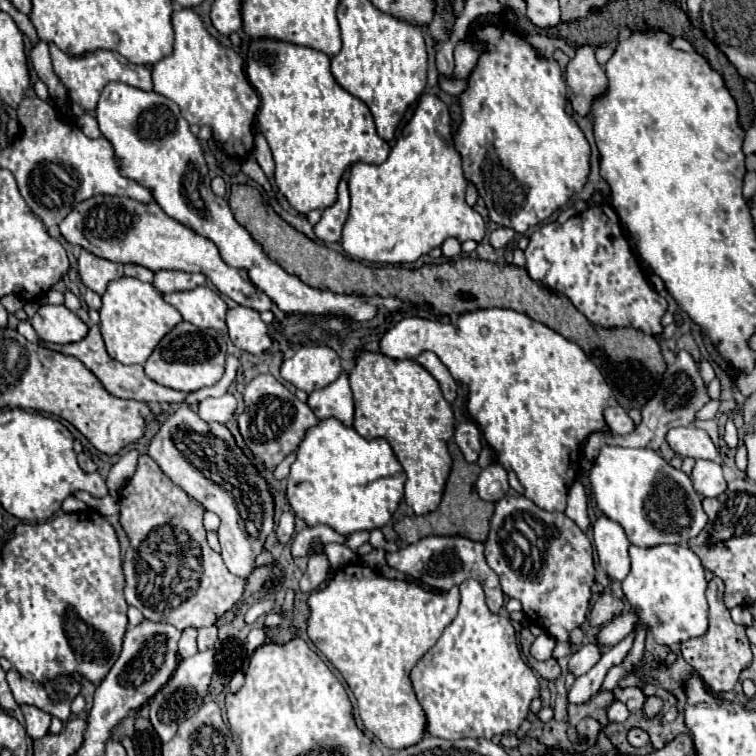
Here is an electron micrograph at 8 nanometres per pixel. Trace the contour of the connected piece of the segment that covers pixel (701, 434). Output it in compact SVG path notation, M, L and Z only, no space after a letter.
M695 426L685 428L671 428L667 432L669 446L681 456L681 458L705 458L705 460L719 460L717 448L711 442L709 434L705 430L699 430Z

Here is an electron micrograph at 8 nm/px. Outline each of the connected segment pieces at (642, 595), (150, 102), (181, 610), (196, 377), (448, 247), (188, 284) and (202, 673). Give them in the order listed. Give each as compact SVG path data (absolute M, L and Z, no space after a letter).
M659 544L659 546L651 546L651 548L641 548L641 546L629 546L629 556L631 556L631 572L629 576L623 580L623 592L625 592L625 598L629 600L629 604L633 608L637 608L637 614L639 616L639 624L637 628L641 628L643 624L647 624L651 628L651 634L655 636L655 640L659 644L675 644L675 642L685 642L687 638L695 638L695 636L701 636L707 632L707 598L705 598L705 590L707 590L707 578L705 578L705 568L703 564L699 562L697 554L689 548L689 546L681 546L681 544Z
M109 82L97 102L95 118L99 122L101 134L113 144L121 174L149 188L155 202L165 210L167 216L213 240L229 266L247 268L251 282L261 292L265 292L283 312L335 314L351 320L371 320L377 316L377 306L371 304L365 296L311 288L265 256L249 232L235 222L227 200L211 192L209 168L203 158L199 140L191 134L189 122L181 116L179 106L173 100L157 92L143 92L123 82Z
M147 454L139 456L137 472L121 490L121 512L119 524L129 536L129 550L123 562L125 572L125 598L129 598L129 606L135 606L143 612L147 620L165 622L179 630L185 628L201 628L217 622L221 614L225 614L243 594L245 578L235 578L221 556L207 546L205 528L201 522L203 506L197 504L187 492L175 486L155 464L155 460Z
M179 322L169 334L163 336L163 340L145 362L145 374L161 386L181 392L195 392L203 386L213 386L219 382L225 370L225 356L225 336L219 336L219 332L215 330L201 330L191 322Z
M447 238L447 240L443 242L441 250L443 250L443 256L447 256L447 258L455 258L455 256L461 254L461 242L459 242L457 238Z
M159 270L155 272L155 288L163 292L177 292L177 290L193 290L197 286L205 284L203 274L189 274L189 272L177 272L177 270Z
M209 650L209 652L197 652L195 656L191 656L187 660L181 660L177 670L169 678L169 682L149 702L151 724L155 726L155 732L159 734L161 742L169 742L175 736L179 722L183 718L195 714L195 710L203 704L203 698L207 698L207 686L209 686L209 680L211 680L213 670L215 670L215 660L213 658L215 658L215 652Z

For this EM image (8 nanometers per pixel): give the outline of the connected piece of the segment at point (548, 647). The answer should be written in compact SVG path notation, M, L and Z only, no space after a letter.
M541 634L535 638L533 646L531 646L531 656L535 660L549 660L551 658L551 652L555 648L555 640L547 634Z

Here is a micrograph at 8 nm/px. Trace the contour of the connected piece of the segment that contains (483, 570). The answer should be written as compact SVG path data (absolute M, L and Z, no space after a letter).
M425 536L415 544L409 544L393 554L387 554L387 564L393 566L395 570L431 586L437 590L451 590L453 586L461 584L467 578L475 578L481 582L487 598L487 606L491 612L499 612L499 608L505 604L505 596L499 590L499 578L487 566L485 556L483 556L483 544L469 540L465 536Z

